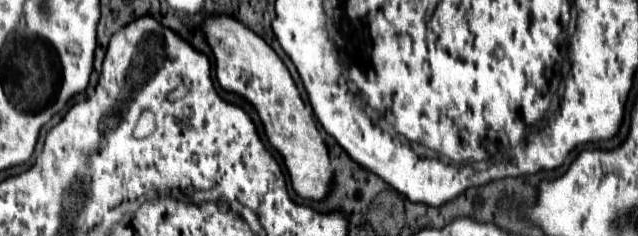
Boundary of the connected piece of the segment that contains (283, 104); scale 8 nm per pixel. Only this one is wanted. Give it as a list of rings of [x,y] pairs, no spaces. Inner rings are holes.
[[[210,16],[204,22],[202,32],[214,54],[216,78],[222,90],[234,92],[256,108],[268,142],[286,164],[294,192],[304,200],[324,200],[334,180],[334,168],[330,164],[327,146],[328,136],[319,131],[314,113],[309,112],[310,104],[305,104],[284,62],[258,34],[254,34],[232,16]]]

